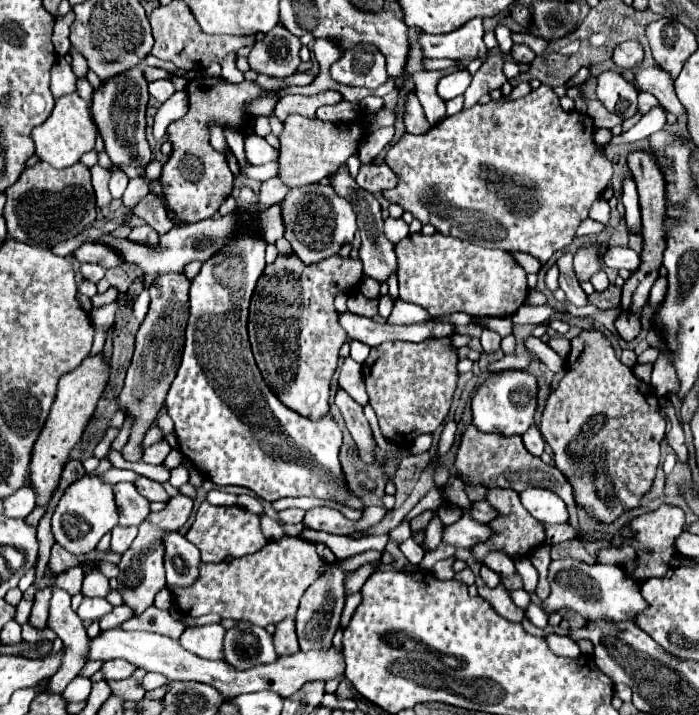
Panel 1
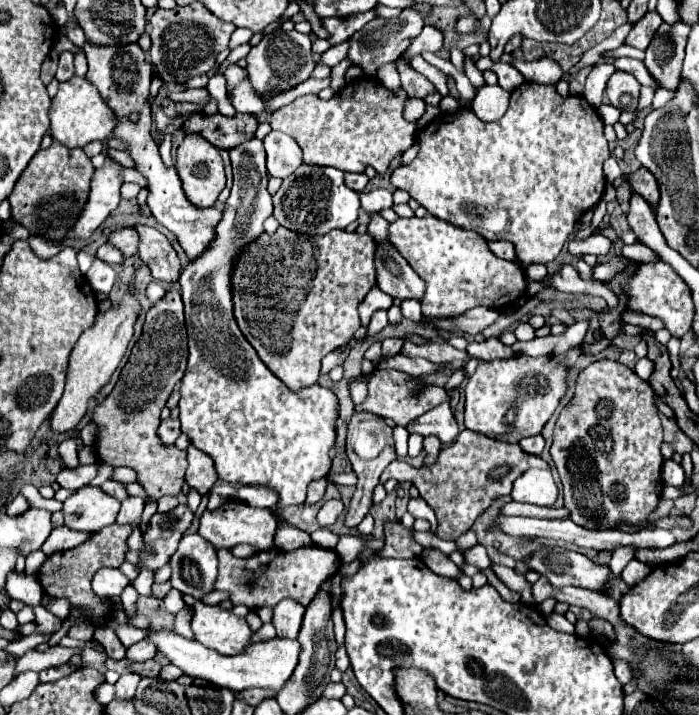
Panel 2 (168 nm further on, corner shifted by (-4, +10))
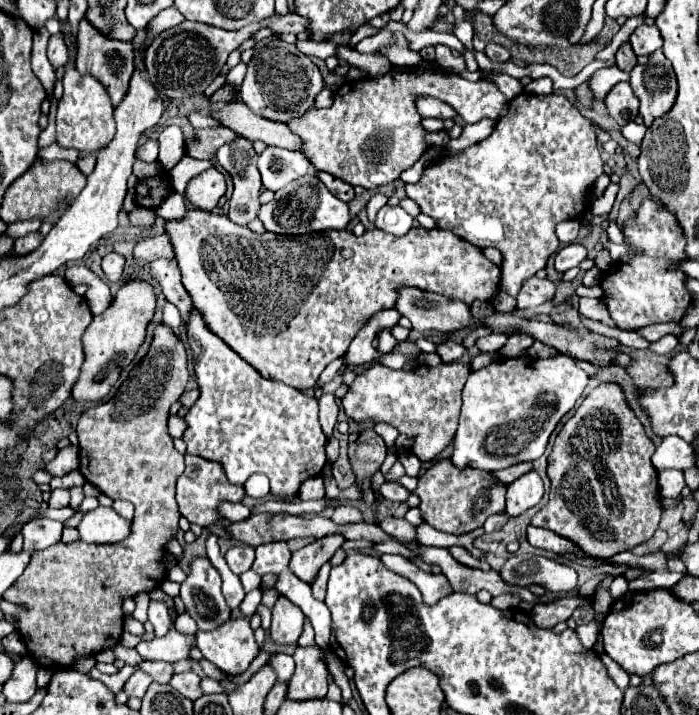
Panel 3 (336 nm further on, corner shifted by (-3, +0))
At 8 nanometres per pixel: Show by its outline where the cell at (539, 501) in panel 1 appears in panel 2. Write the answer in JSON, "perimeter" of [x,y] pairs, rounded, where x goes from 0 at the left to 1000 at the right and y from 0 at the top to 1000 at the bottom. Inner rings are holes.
{"perimeter":[[[758,655],[738,669],[735,685],[730,691],[738,702],[758,702],[767,708],[787,708],[795,702],[798,683],[787,657]]]}

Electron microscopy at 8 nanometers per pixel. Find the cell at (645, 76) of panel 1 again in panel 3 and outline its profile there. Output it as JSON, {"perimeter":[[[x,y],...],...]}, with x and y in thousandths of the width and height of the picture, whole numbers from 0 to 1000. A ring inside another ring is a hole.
{"perimeter":[[[868,92],[868,95],[854,98],[854,101],[845,106],[848,134],[866,137],[868,129],[871,129],[883,115],[891,115],[891,112],[900,112],[900,101],[883,95],[883,92]]]}

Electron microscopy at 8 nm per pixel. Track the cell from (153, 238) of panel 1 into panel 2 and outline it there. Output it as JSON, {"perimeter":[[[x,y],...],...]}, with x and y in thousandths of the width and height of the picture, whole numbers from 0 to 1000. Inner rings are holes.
{"perimeter":[[[197,316],[195,322],[200,327],[197,358],[215,375],[217,389],[240,394],[240,397],[255,394],[260,369],[249,344],[237,336],[237,330],[212,316]]]}

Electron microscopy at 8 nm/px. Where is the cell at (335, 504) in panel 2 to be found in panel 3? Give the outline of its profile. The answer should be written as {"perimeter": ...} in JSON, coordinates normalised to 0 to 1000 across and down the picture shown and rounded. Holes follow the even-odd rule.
{"perimeter":[[[488,705],[488,708],[479,710],[474,727],[476,727],[479,733],[505,733],[505,730],[516,730],[519,722],[516,722],[516,716],[514,716],[508,708]]]}

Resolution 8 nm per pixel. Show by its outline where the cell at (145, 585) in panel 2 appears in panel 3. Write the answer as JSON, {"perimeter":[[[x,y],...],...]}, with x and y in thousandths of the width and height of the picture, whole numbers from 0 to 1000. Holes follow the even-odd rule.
{"perimeter":[[[353,864],[328,867],[328,873],[316,873],[316,878],[308,878],[305,884],[285,881],[279,887],[279,898],[299,926],[333,945],[348,943],[371,915],[371,903]]]}

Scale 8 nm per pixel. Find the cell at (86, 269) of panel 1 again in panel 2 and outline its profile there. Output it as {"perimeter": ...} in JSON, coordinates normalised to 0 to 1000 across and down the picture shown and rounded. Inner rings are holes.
{"perimeter":[[[152,338],[149,344],[143,344],[143,350],[140,350],[137,361],[149,364],[149,366],[155,366],[155,369],[175,369],[175,366],[177,366],[175,352],[172,352],[166,344],[160,344],[157,338]]]}

